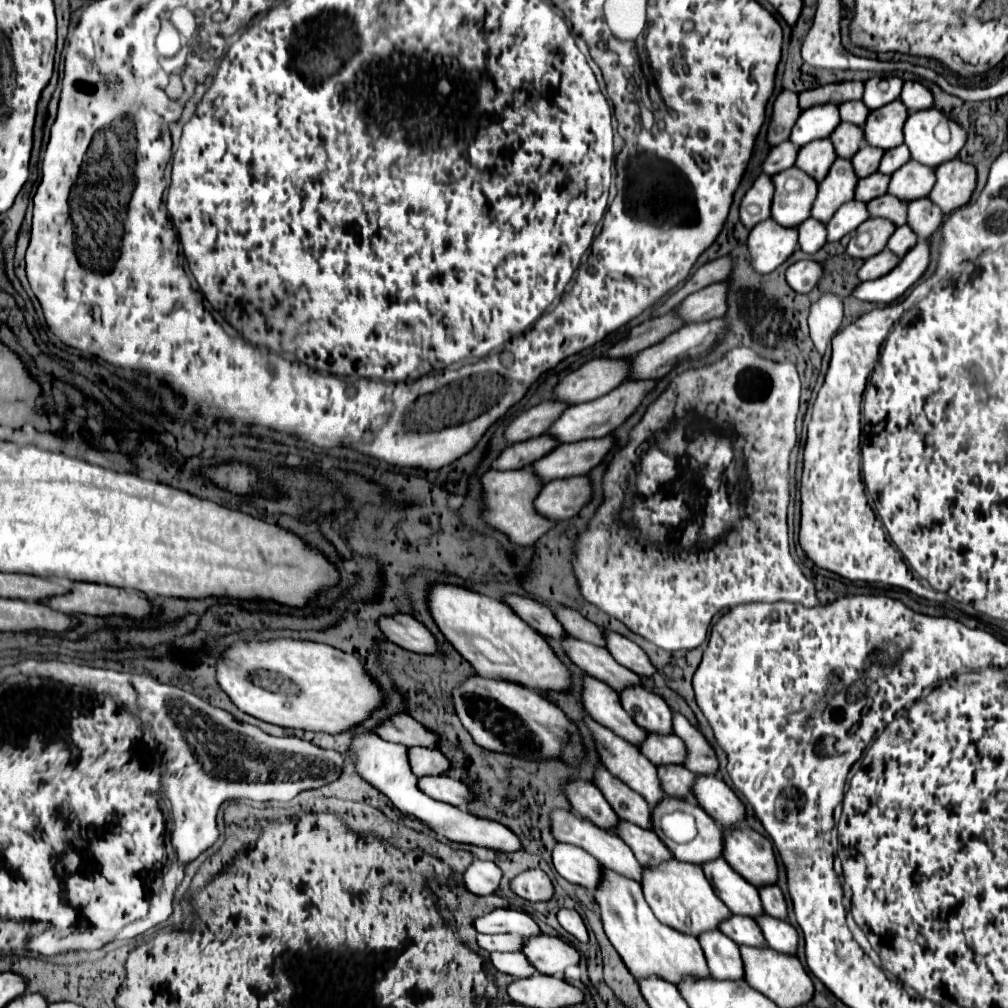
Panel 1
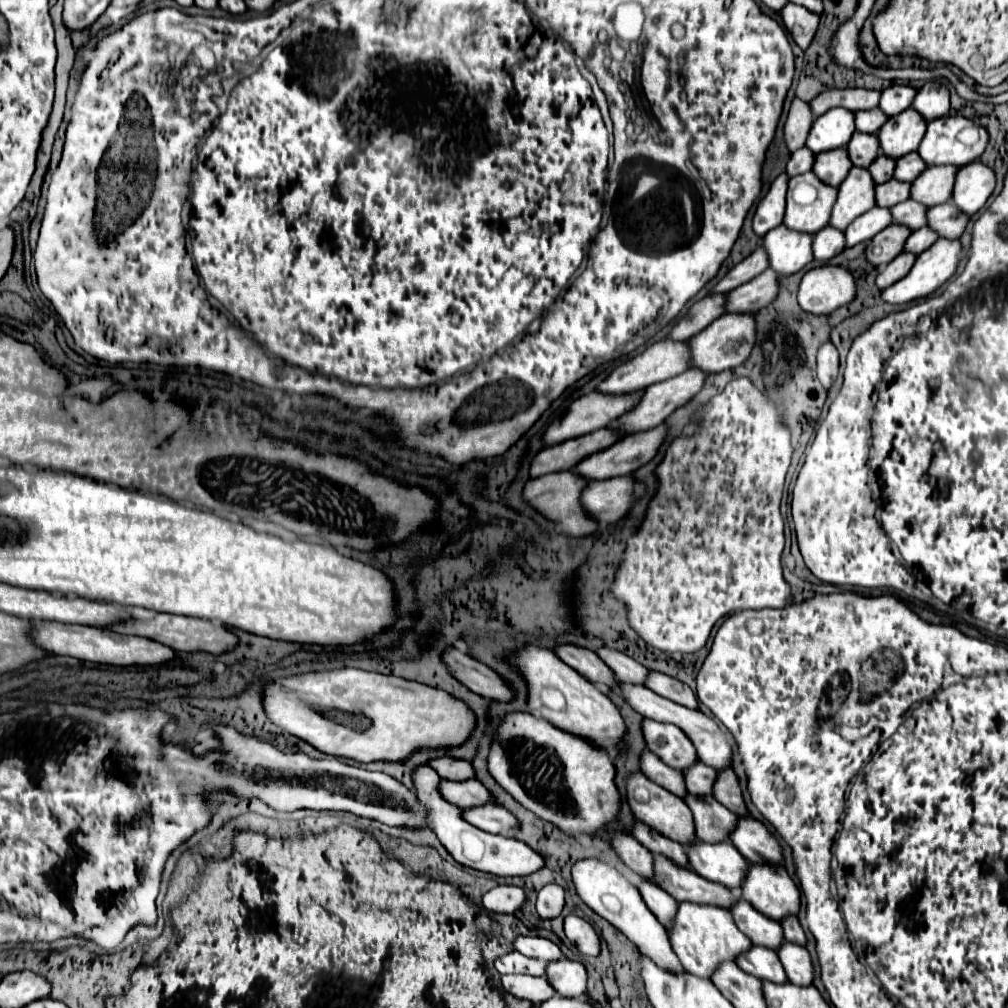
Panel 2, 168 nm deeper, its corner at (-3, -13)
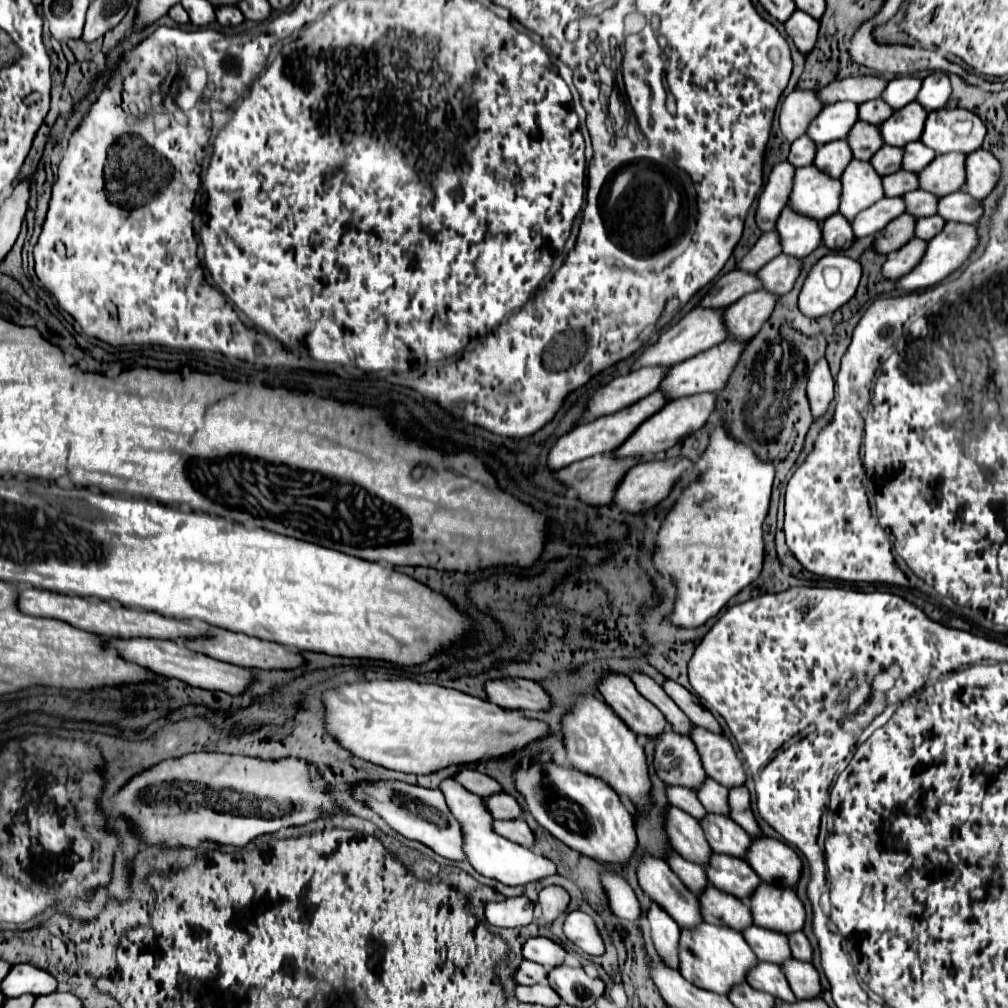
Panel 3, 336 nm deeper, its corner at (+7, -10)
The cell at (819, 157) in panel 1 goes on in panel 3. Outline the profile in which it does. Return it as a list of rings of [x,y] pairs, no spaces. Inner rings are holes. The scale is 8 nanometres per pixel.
[[[835,140],[835,142],[823,144],[817,148],[813,164],[823,174],[829,174],[831,178],[839,178],[851,160],[853,160],[853,154],[851,154],[851,148],[847,146],[847,142]]]

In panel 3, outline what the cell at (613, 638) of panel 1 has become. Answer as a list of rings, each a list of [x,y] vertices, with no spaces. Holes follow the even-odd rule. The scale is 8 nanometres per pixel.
[[[665,680],[663,684],[663,690],[665,694],[685,712],[685,716],[695,722],[695,726],[705,726],[707,730],[713,730],[713,732],[721,732],[721,726],[719,722],[713,718],[713,714],[701,706],[699,698],[695,694],[691,694],[687,688],[683,688],[681,684],[673,682],[673,680]]]

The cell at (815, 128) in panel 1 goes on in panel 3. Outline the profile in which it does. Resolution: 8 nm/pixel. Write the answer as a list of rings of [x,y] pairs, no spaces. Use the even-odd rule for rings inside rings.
[[[835,102],[833,106],[823,106],[823,110],[811,120],[807,136],[817,146],[833,140],[845,140],[855,122],[857,122],[857,104]]]

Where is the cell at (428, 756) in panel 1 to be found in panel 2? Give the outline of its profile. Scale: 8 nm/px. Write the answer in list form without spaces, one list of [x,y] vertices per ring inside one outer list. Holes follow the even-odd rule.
[[[477,779],[471,781],[443,781],[441,783],[441,793],[449,803],[455,803],[459,807],[471,809],[475,805],[489,805],[495,803],[495,799],[491,797],[491,793],[485,789],[483,783],[479,783]]]

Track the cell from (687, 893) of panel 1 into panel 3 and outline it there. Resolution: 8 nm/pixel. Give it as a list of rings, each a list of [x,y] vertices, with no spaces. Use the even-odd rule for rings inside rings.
[[[699,922],[697,926],[683,928],[679,938],[679,972],[685,980],[715,994],[727,994],[733,984],[743,982],[747,970],[757,962],[757,956],[741,936],[729,926]]]

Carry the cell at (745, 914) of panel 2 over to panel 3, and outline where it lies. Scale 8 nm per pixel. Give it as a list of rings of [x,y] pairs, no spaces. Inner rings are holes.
[[[751,924],[745,930],[741,930],[741,934],[743,934],[745,942],[749,942],[751,950],[755,952],[755,956],[759,960],[781,964],[791,956],[787,936],[781,934],[781,932],[767,930],[767,928]]]

